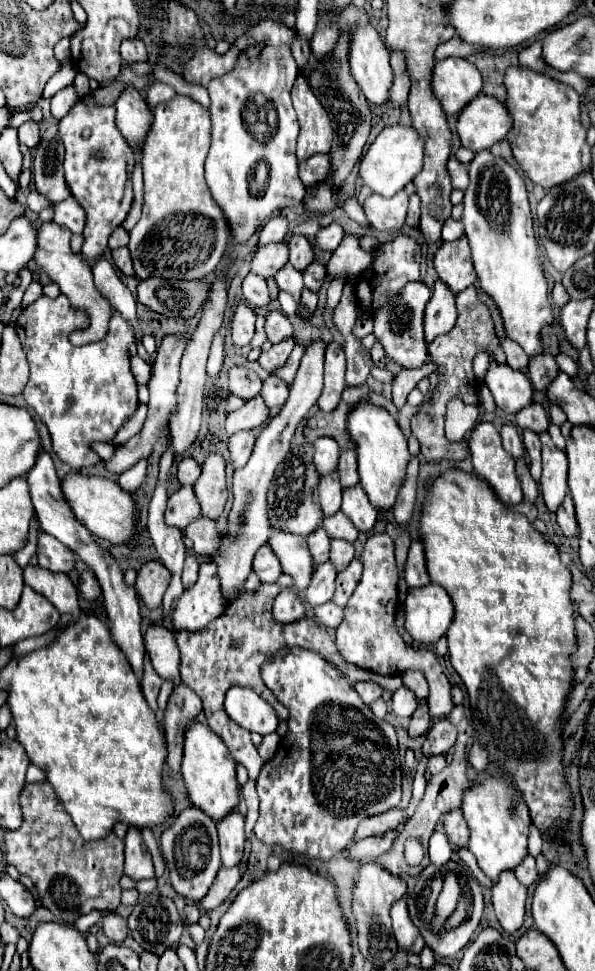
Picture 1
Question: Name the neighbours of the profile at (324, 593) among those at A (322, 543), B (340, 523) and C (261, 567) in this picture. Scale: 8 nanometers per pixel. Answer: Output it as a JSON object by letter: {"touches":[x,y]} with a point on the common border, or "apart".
{"A":{"touches":[321,563]},"B":"apart","C":"apart"}

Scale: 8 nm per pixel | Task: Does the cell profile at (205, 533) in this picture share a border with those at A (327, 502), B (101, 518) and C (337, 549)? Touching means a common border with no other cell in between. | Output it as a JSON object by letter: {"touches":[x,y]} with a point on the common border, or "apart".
{"A":"apart","B":"apart","C":"apart"}

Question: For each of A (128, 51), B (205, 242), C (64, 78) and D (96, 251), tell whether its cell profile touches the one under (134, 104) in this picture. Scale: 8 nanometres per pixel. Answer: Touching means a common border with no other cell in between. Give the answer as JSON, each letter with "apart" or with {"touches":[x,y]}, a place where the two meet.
{"A":"apart","B":{"touches":[148,130]},"C":"apart","D":{"touches":[120,130]}}

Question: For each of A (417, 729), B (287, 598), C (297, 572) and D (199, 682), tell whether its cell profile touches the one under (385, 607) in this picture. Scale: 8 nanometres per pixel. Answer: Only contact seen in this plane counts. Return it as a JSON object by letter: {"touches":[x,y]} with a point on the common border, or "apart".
{"A":{"touches":[428,709]},"B":"apart","C":"apart","D":{"touches":[357,665]}}

